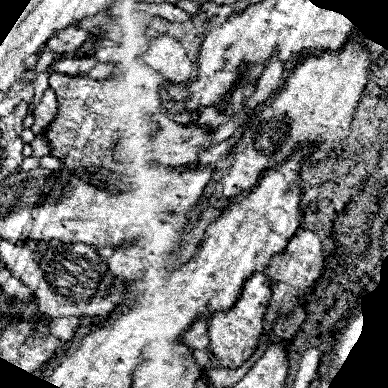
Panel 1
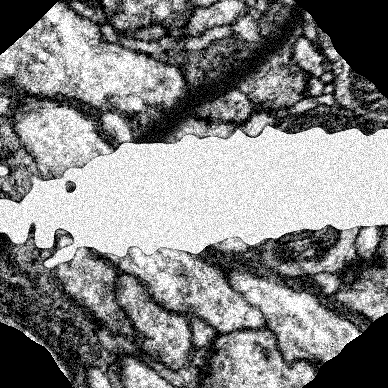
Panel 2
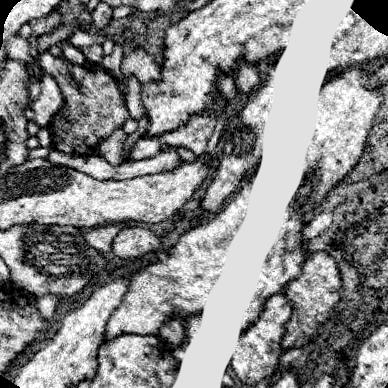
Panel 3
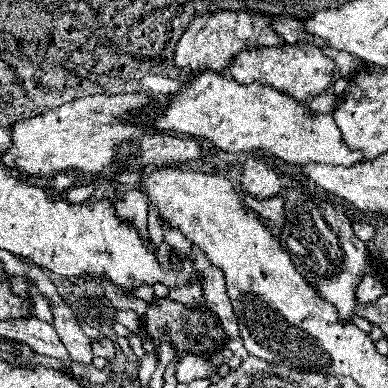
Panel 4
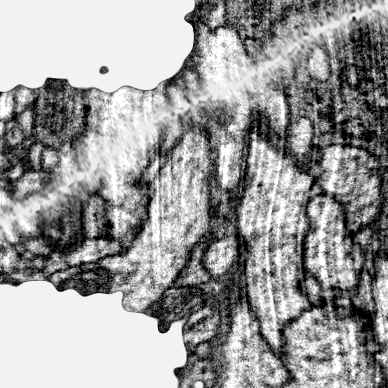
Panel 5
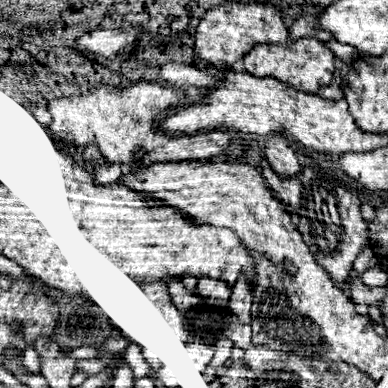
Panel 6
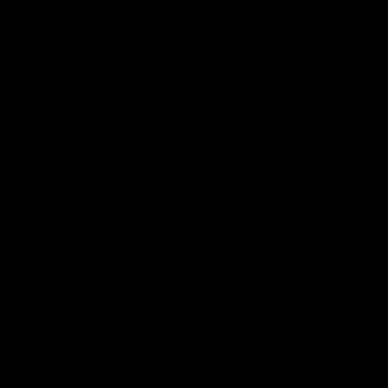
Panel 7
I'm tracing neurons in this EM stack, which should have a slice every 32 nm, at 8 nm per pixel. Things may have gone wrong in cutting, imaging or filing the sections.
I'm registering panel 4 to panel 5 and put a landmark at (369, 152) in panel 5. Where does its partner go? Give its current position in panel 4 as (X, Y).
(188, 22)

